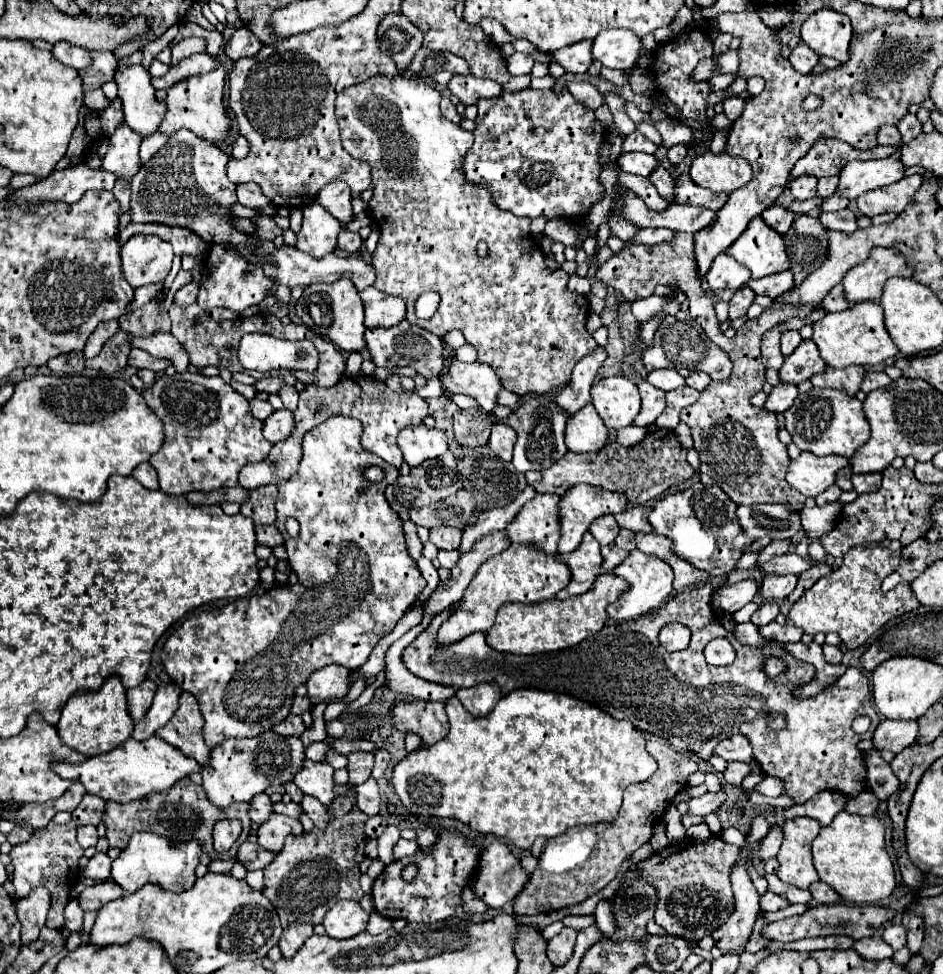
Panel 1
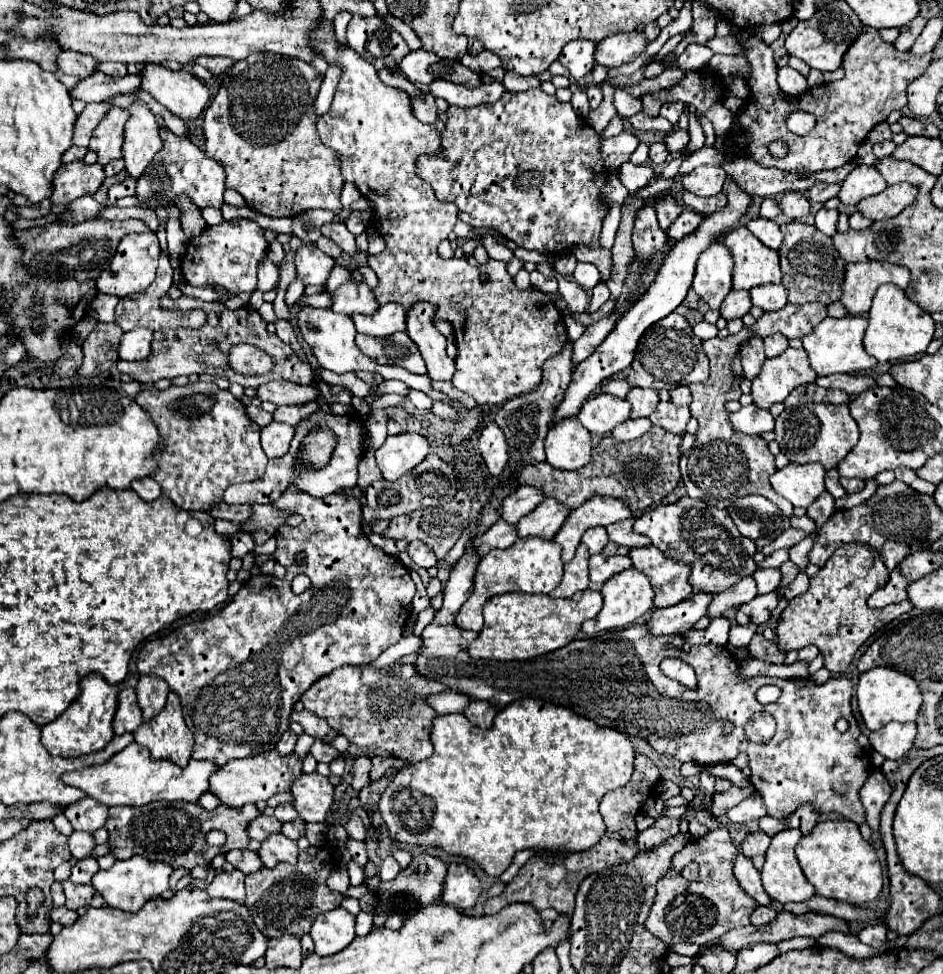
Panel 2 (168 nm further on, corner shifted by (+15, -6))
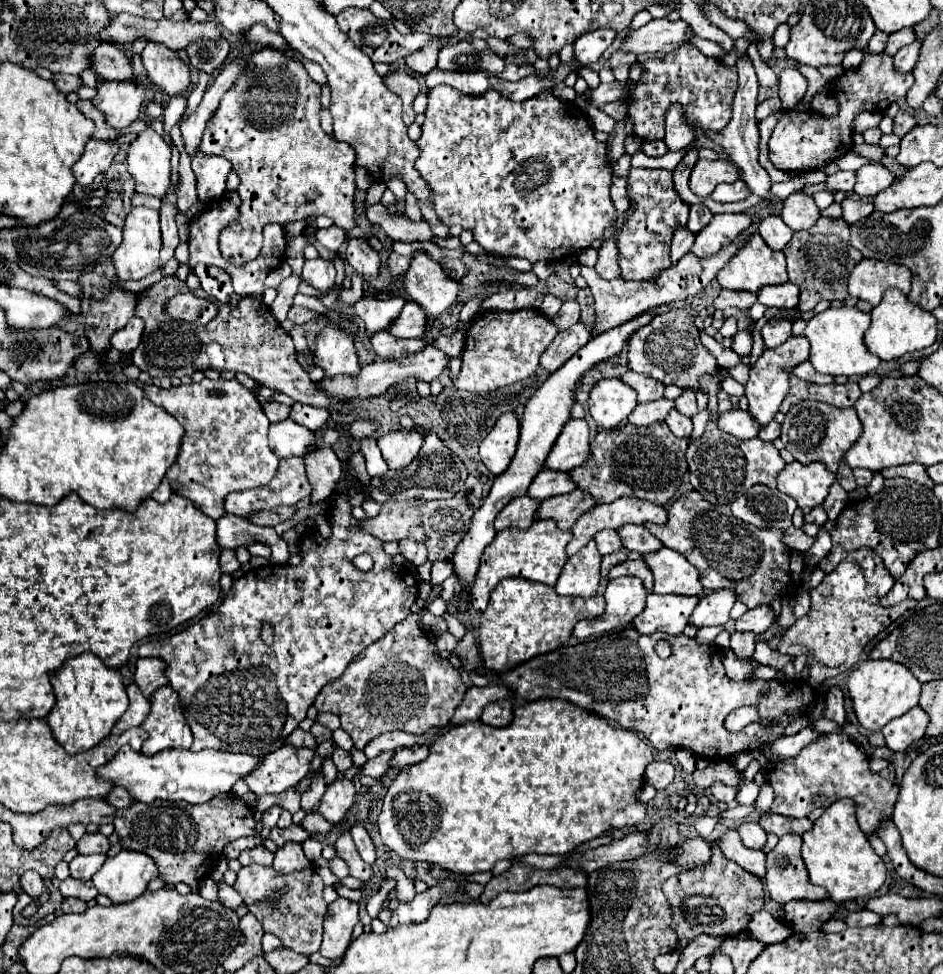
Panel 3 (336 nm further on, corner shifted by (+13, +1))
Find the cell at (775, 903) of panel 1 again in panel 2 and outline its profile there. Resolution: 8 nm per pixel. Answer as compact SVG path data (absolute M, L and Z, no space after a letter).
M759 905L759 907L753 911L753 915L751 915L751 925L755 925L755 927L767 925L769 921L775 919L775 915L777 915L777 911L775 911L773 907L763 907L763 905Z

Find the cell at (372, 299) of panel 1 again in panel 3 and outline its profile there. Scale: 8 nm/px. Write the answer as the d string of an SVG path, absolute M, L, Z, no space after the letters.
M405 302L399 320L395 320L395 324L391 324L387 330L399 338L421 338L425 332L423 310L415 302Z

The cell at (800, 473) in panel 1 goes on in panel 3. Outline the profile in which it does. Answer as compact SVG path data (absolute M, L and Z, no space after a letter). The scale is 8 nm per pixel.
M821 462L787 464L777 476L777 488L799 504L799 508L815 508L829 494L831 484L835 482L835 474L827 472L827 466Z

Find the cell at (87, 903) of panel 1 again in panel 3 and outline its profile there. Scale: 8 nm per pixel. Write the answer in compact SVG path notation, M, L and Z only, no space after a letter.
M75 878L63 880L61 886L59 886L59 892L61 892L65 898L73 896L73 898L79 898L79 900L85 900L85 902L89 902L89 900L93 900L93 898L97 896L97 888L93 886L93 882L75 880Z

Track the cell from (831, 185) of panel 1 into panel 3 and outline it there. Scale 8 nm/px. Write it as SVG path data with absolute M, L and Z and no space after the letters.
M837 170L835 174L827 176L825 188L831 190L831 192L837 192L837 190L851 192L851 190L853 190L853 184L855 184L855 172L843 172L843 170Z

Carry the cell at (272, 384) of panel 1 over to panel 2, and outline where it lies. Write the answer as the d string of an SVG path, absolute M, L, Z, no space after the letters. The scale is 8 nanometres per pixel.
M267 383L257 389L261 401L271 401L275 405L305 405L319 401L317 387L297 385L297 383Z

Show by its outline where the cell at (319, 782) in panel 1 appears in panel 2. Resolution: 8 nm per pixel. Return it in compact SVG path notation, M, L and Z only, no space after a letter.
M313 773L313 775L301 775L297 783L293 783L291 793L295 797L295 811L299 817L307 823L325 823L327 813L333 807L335 793L333 785L327 777Z

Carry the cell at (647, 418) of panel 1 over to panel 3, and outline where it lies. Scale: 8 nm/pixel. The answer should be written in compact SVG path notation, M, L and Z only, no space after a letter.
M625 372L621 376L621 380L625 384L629 384L637 394L639 394L639 404L647 404L647 402L655 402L659 398L663 398L663 390L665 386L645 374L637 374L637 372Z

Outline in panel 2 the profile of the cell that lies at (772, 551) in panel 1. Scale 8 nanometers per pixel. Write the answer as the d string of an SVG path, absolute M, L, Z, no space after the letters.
M791 527L789 531L781 533L781 537L777 537L771 545L763 547L763 553L769 555L769 553L773 553L775 549L789 549L789 547L797 545L799 541L803 541L805 537L807 537L807 531L803 531L803 529L793 529L793 527Z

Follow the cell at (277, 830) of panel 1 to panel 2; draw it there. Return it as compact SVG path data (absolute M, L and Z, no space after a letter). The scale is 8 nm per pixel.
M271 835L265 843L261 843L261 849L259 849L259 857L261 857L263 865L271 867L271 869L277 863L295 865L297 863L297 855L299 855L297 843L287 839L285 835Z

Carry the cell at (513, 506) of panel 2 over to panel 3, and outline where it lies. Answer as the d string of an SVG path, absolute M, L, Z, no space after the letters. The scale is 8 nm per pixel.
M541 468L539 474L537 474L537 476L533 478L533 482L531 482L527 496L531 496L533 500L543 502L543 500L549 498L549 496L567 494L567 492L571 492L573 488L575 488L575 484L569 480L567 472L561 474L561 472L549 470L549 468Z

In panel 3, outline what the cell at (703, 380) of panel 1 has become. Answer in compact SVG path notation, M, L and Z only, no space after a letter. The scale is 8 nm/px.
M683 388L683 394L675 400L675 408L681 410L687 416L697 414L697 404L695 404L695 390L693 388Z

